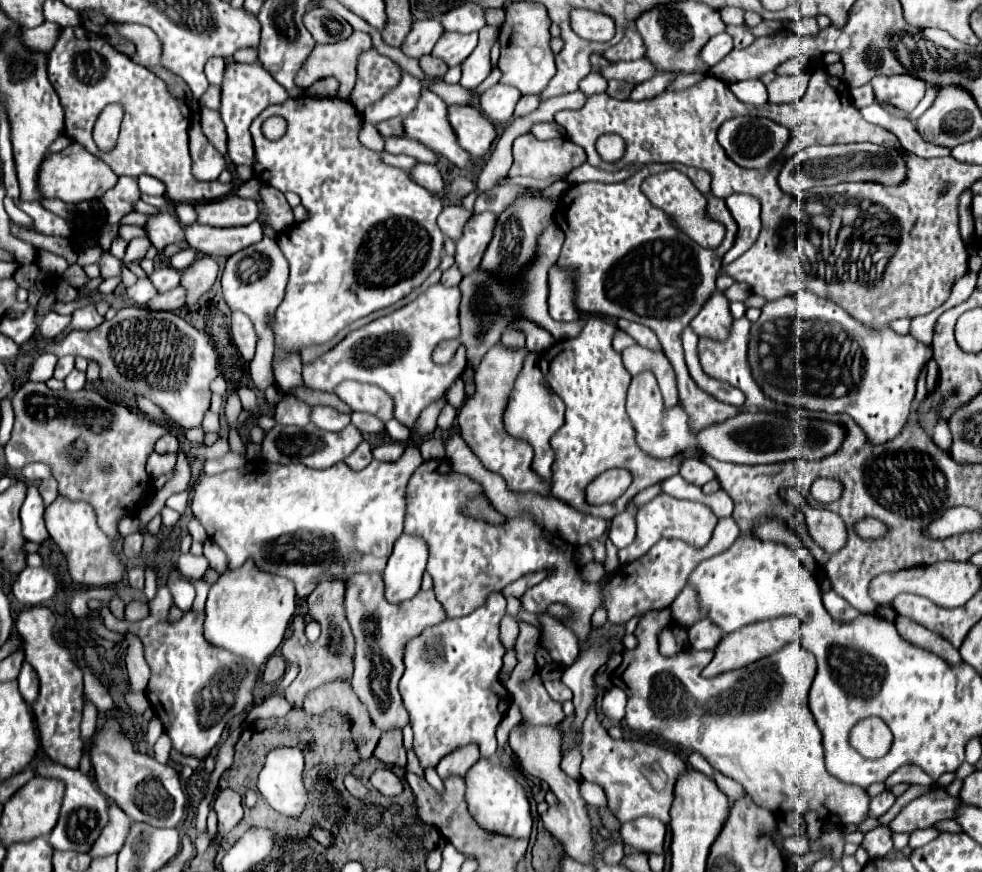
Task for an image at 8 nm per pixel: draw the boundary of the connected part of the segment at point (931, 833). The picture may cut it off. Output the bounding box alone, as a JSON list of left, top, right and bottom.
[908,828,938,850]

